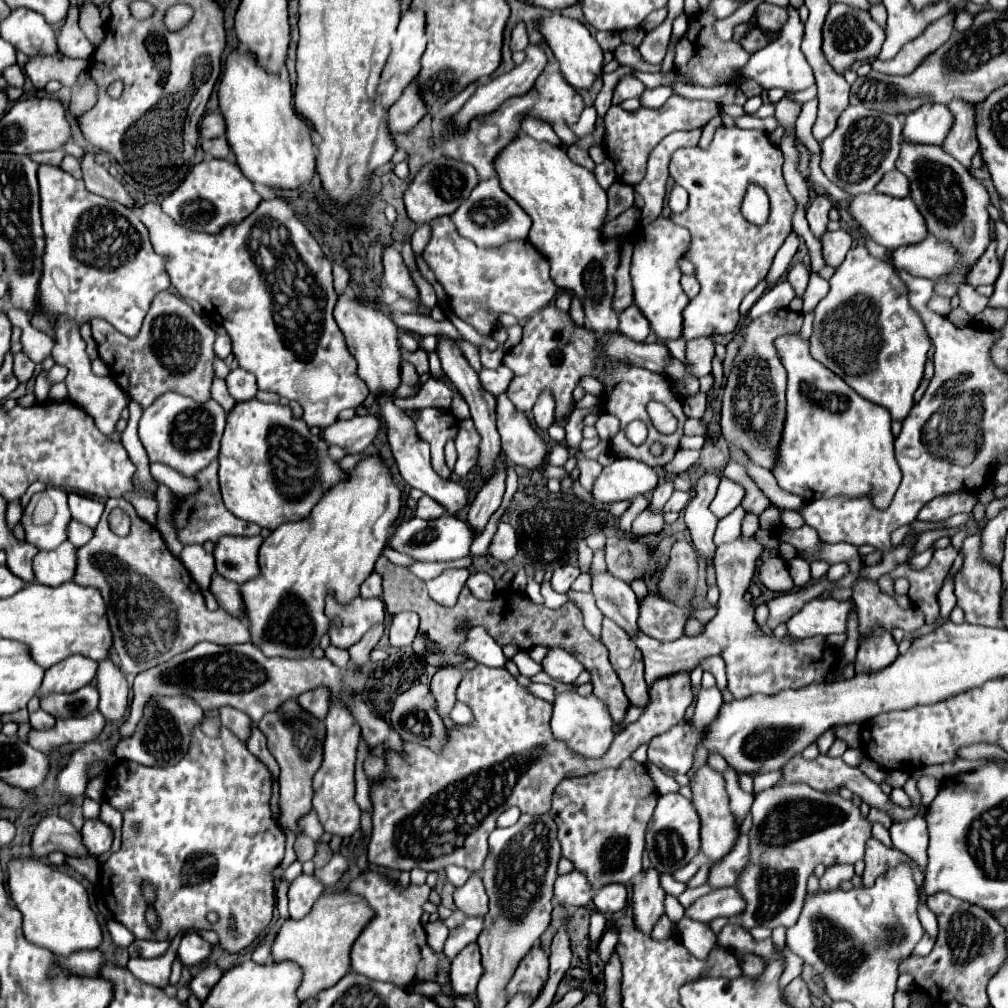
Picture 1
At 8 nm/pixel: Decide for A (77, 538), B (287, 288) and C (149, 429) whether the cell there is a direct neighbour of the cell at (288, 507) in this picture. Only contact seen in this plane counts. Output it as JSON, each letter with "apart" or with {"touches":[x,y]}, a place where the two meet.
{"A":"apart","B":{"touches":[304,422]},"C":{"touches":[221,436]}}

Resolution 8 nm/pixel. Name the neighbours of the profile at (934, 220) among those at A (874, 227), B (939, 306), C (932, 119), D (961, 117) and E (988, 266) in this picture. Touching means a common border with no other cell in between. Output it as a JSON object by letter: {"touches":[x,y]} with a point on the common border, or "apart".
{"A":{"touches":[919,213]},"B":{"touches":[942,295]},"C":{"touches":[921,144]},"D":{"touches":[955,158]},"E":{"touches":[976,260]}}

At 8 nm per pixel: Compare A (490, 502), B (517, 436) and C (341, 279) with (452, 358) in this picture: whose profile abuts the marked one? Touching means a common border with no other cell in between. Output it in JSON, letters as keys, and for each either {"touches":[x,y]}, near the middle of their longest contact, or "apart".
{"A":{"touches":[494,468]},"B":{"touches":[496,425]},"C":"apart"}

